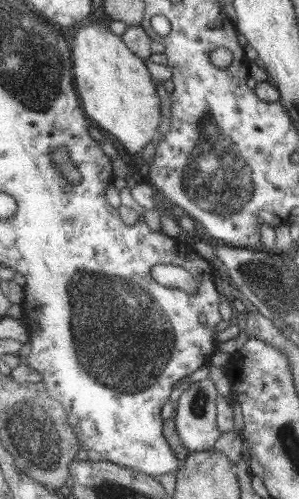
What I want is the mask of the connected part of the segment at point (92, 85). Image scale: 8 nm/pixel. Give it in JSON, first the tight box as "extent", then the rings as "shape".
{"extent":[72,20,160,154],"shape":[[[84,20],[73,35],[72,80],[86,117],[111,134],[125,152],[140,154],[160,123],[160,100],[145,64],[108,27]]]}

